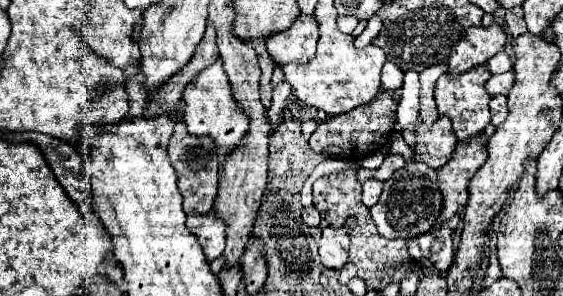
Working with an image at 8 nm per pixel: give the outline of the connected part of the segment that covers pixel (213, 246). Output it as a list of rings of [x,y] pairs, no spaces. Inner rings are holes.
[[[206,213],[206,215],[192,215],[186,219],[186,227],[190,229],[192,235],[198,237],[206,257],[212,261],[224,253],[224,243],[226,243],[226,233],[224,233],[224,223],[216,213]]]

